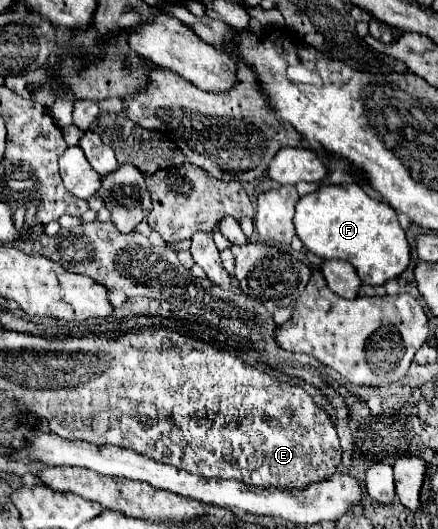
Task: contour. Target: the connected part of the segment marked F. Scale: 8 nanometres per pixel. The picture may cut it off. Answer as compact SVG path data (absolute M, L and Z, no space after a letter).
M358 183L322 185L318 191L302 197L294 215L296 235L304 247L322 259L344 259L354 265L362 283L384 285L400 277L410 265L410 243L398 223L396 211L368 197Z

